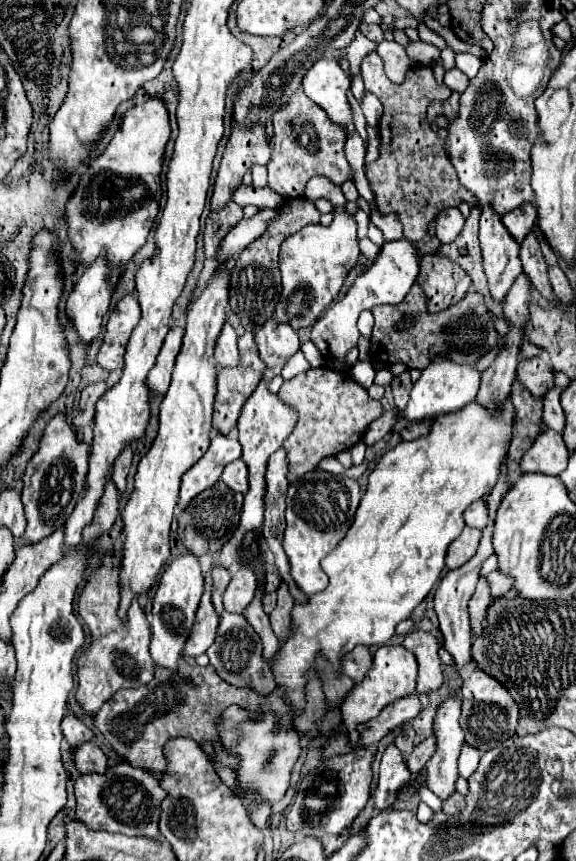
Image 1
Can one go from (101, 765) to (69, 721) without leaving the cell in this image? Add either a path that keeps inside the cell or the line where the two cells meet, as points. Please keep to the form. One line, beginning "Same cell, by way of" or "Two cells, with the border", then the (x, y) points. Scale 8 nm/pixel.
Two cells, with the border (70, 750), (77, 748), (77, 746), (80, 746), (85, 742), (95, 740)

